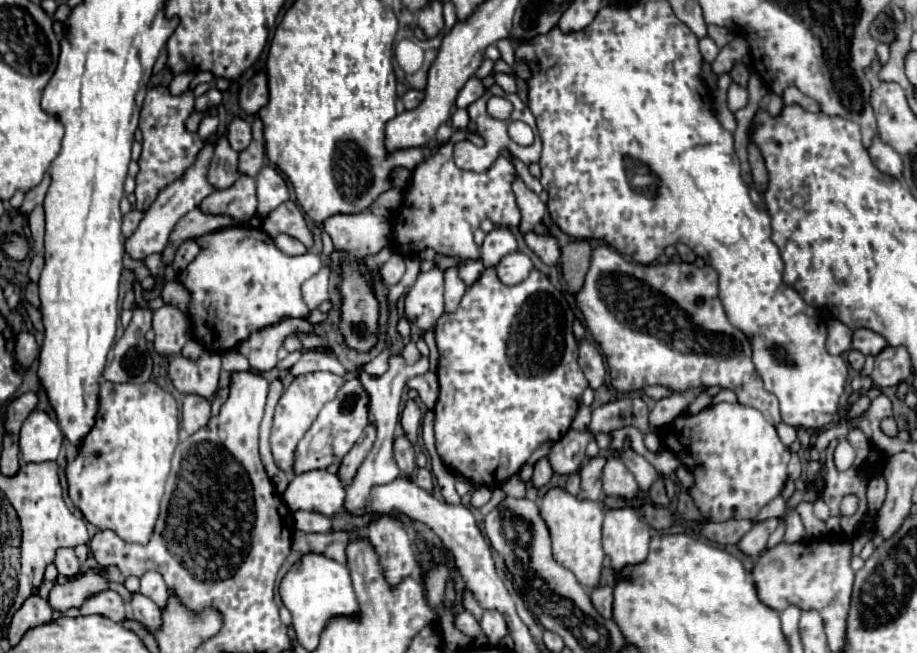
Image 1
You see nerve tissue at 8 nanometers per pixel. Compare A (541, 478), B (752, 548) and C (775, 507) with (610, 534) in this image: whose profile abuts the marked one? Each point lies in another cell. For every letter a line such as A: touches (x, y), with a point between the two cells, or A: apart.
A: apart
B: apart
C: apart

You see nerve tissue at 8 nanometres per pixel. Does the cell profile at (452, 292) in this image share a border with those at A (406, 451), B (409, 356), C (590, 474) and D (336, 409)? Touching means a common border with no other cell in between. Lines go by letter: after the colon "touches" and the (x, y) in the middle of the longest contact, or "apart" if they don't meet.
A: apart
B: apart
C: apart
D: apart

